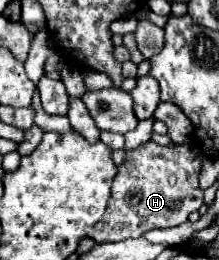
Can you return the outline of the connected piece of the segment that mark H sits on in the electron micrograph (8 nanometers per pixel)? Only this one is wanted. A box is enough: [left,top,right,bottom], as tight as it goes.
[87,141,203,243]

